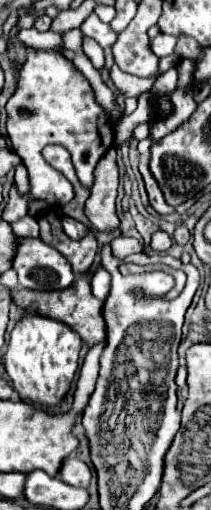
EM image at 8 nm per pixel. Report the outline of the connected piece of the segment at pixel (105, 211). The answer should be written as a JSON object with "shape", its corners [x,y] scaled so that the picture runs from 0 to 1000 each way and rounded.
{"shape":[[[526,288],[445,333],[431,384],[403,396],[403,420],[469,455],[545,451],[564,443],[564,427],[545,420],[545,388],[564,357],[555,298]]]}

